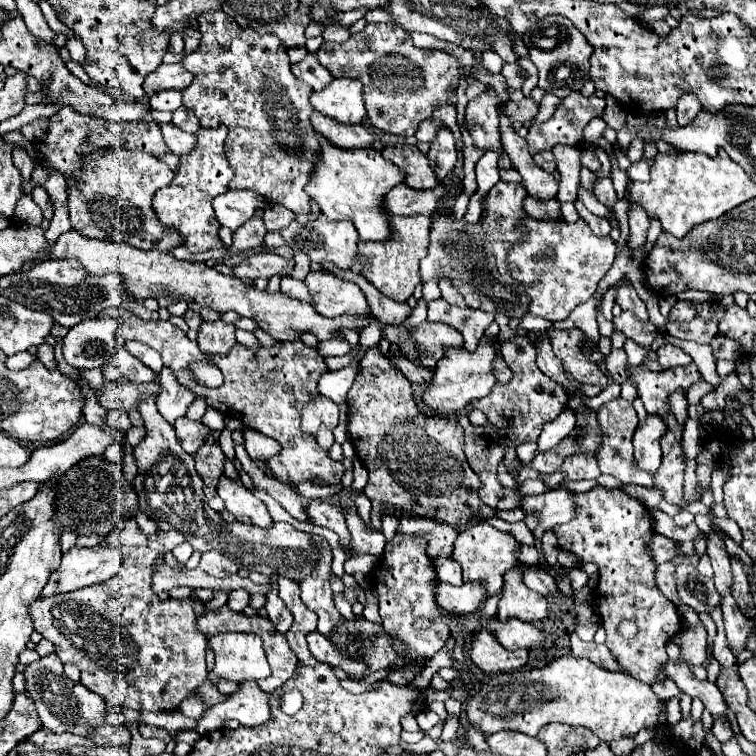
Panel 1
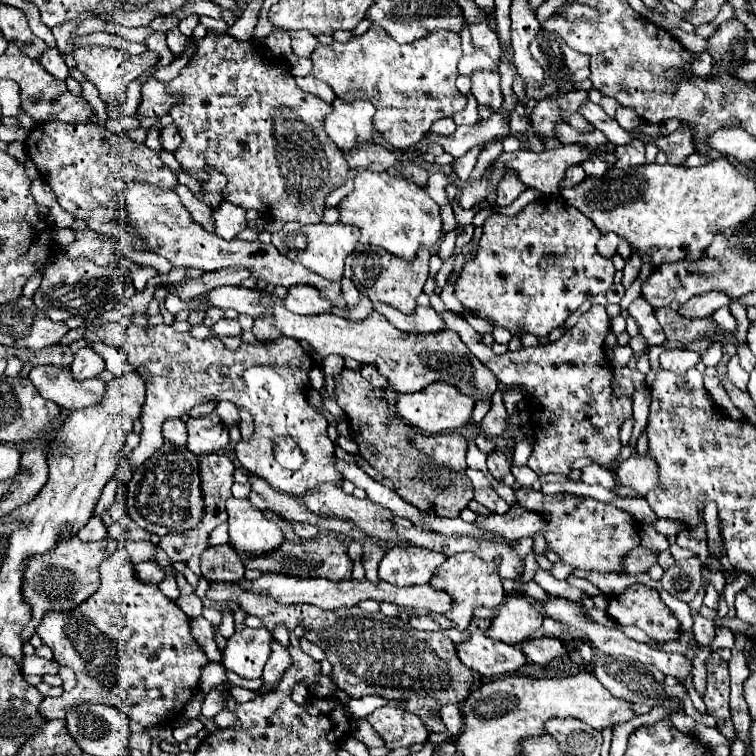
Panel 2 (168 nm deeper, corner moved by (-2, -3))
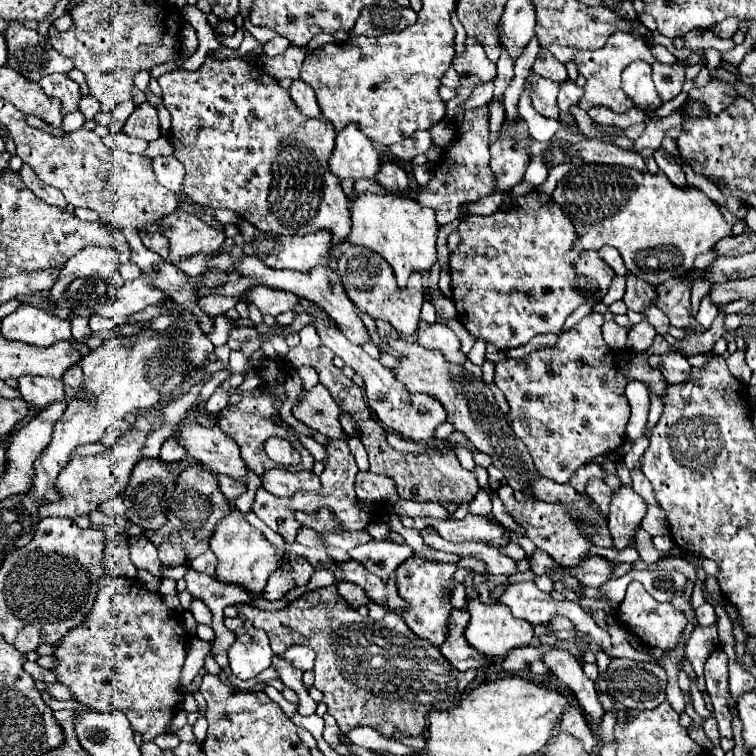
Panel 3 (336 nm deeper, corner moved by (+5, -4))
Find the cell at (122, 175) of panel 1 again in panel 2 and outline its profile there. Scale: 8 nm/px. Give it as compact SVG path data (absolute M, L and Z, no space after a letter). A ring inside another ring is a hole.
M130 182L126 186L126 210L130 214L130 222L132 222L132 230L146 238L150 248L164 256L168 262L172 262L174 266L182 266L182 268L200 268L204 272L214 272L226 266L234 266L234 268L246 268L252 270L252 276L258 280L266 280L272 286L298 286L298 284L308 284L308 286L316 286L316 290L320 290L320 294L324 294L324 298L328 298L330 302L334 302L336 308L344 310L346 302L342 298L342 290L340 290L340 282L330 282L324 280L322 276L306 270L304 266L300 266L298 262L290 262L284 254L280 254L272 244L262 244L258 240L254 242L244 242L244 240L224 240L212 232L206 232L200 224L196 224L188 210L180 204L180 198L174 190L160 190L154 186L146 186L140 182Z

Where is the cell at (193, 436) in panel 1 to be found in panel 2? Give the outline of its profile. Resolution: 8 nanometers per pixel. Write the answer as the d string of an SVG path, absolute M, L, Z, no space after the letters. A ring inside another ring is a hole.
M216 412L204 414L200 418L190 418L186 422L186 428L188 428L186 446L196 456L204 456L208 452L218 452L230 442L228 428L224 426L224 422L220 424L220 416Z

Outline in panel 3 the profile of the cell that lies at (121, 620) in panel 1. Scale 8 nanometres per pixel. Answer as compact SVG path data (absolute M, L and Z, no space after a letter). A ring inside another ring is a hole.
M103 573L97 585L99 593L85 621L55 645L55 667L51 671L69 688L73 701L101 713L119 709L127 715L133 731L143 735L143 741L153 741L153 737L165 733L165 725L183 703L177 687L181 687L181 667L187 655L187 631L183 631L177 611L169 609L159 593L147 591L141 581Z

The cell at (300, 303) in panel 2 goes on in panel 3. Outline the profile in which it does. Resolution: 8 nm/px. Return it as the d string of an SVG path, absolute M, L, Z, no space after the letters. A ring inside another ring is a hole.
M263 285L253 287L247 293L247 301L255 303L261 309L261 313L269 313L273 317L277 317L279 313L285 313L285 311L291 311L295 305L299 305L297 295L287 293L287 291L269 289L269 287L263 287Z

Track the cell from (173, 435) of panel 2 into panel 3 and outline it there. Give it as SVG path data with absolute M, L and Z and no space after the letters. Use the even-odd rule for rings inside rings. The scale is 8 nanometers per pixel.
M167 439L163 445L161 445L161 451L159 451L159 457L161 461L165 463L175 463L175 461L181 461L185 457L185 449L181 449L181 445L177 443L177 439Z

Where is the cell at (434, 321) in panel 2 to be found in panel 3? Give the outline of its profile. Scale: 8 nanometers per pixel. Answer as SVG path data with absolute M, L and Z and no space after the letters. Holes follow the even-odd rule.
M419 321L419 327L415 331L415 337L417 337L417 343L427 347L427 349L439 349L445 359L449 363L457 363L457 365L463 365L465 357L461 353L461 343L459 343L459 337L443 323L435 321L435 323L427 323L427 321Z

